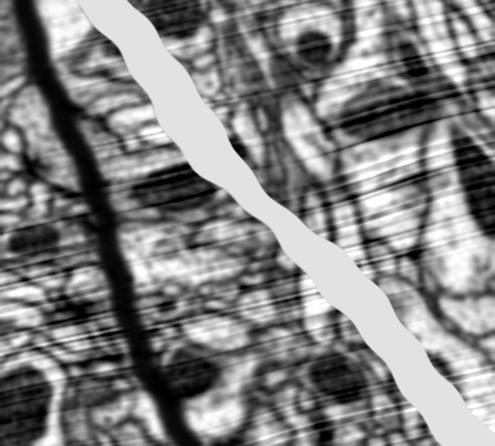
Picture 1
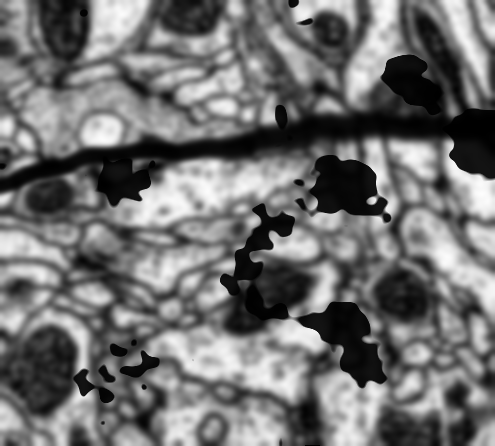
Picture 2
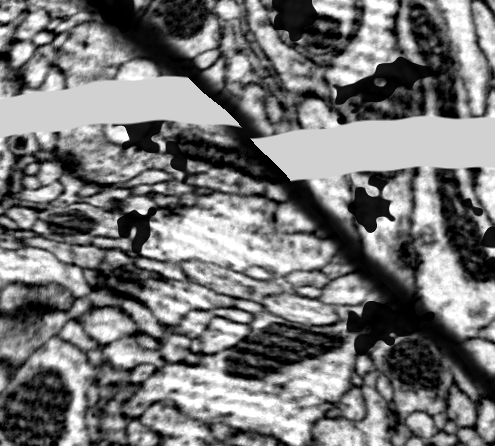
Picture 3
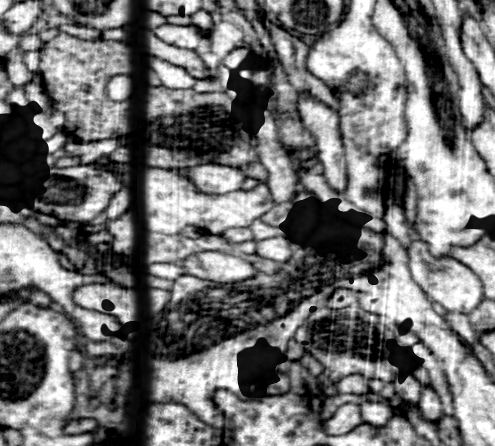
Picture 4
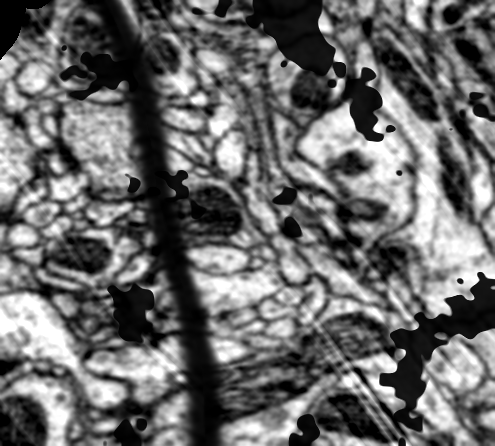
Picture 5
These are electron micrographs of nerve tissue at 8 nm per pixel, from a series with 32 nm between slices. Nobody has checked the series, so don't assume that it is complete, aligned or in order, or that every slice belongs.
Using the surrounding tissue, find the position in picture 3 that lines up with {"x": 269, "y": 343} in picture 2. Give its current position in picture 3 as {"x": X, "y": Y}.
{"x": 277, "y": 387}

